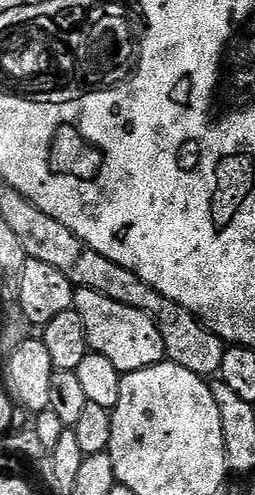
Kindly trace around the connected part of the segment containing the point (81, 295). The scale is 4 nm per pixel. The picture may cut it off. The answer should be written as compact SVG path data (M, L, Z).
M81 289L75 291L73 308L85 324L88 347L94 353L105 356L105 360L110 360L120 374L156 366L166 359L167 353L158 322L137 312L137 308L129 308L109 296L101 296L101 292Z

